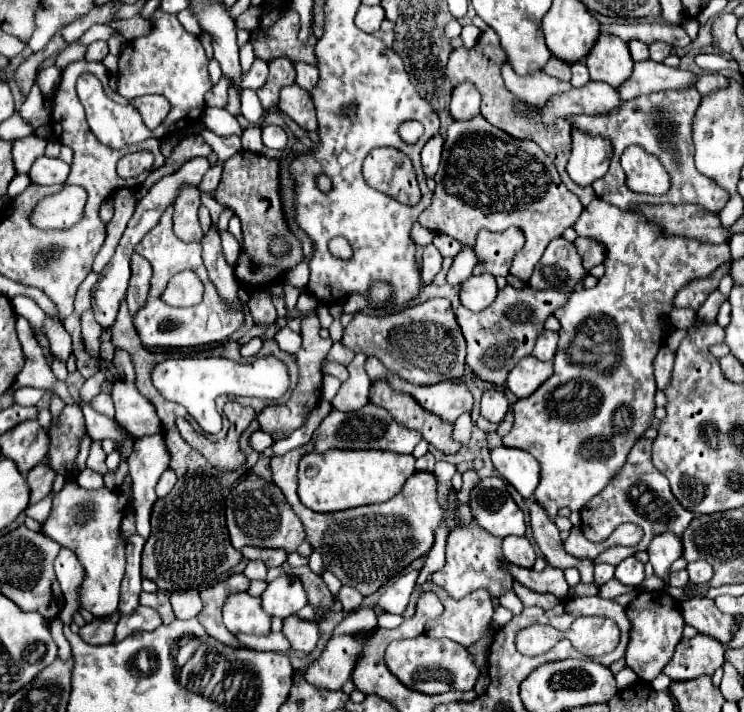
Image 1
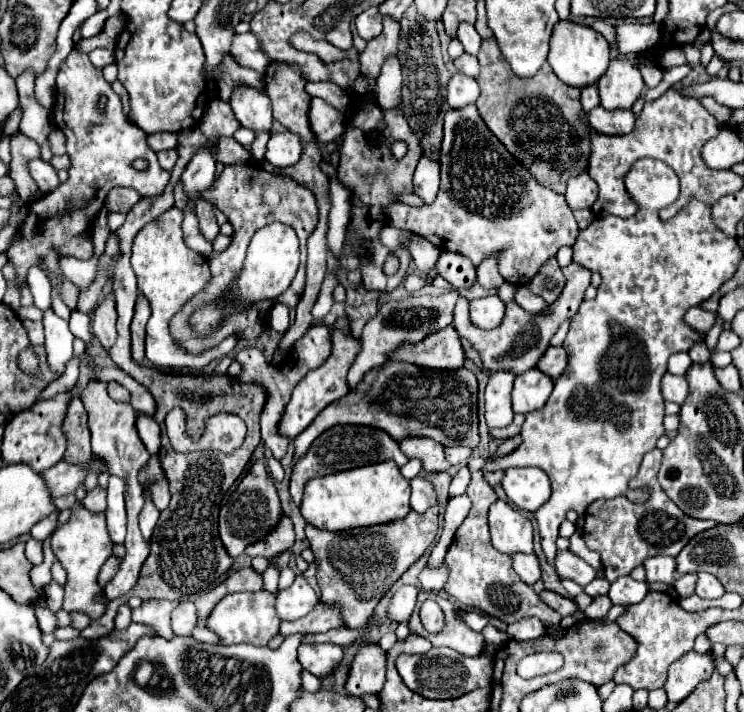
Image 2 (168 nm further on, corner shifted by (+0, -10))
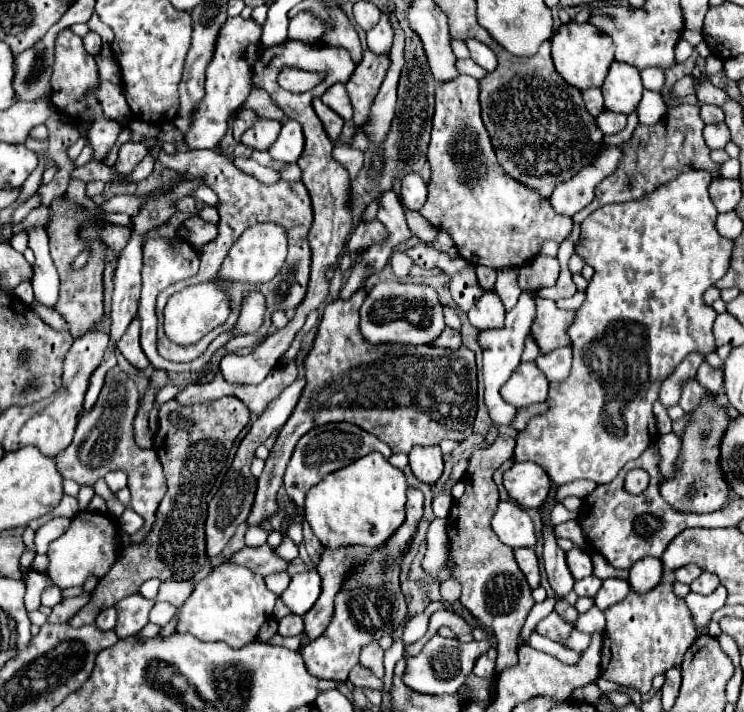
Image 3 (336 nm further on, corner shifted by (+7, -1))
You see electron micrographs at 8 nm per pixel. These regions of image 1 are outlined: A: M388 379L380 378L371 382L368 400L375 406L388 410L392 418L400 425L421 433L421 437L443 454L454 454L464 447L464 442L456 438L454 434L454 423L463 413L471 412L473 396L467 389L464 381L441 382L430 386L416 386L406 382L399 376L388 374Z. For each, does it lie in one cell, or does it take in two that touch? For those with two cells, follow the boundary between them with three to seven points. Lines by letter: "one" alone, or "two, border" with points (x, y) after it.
A: two, border (387, 379), (396, 389), (408, 393), (426, 409), (452, 422)

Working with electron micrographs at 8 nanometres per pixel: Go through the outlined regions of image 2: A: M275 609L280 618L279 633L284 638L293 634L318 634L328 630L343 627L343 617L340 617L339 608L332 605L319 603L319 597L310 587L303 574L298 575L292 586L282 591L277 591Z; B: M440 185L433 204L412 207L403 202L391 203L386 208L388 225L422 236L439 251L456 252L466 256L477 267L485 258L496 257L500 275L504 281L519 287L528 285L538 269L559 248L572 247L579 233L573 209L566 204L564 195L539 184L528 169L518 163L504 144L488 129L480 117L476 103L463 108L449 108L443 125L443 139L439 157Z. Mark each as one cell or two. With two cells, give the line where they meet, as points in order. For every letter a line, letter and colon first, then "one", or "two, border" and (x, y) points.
A: two, border (318, 602), (307, 614), (297, 619), (281, 621)
B: one

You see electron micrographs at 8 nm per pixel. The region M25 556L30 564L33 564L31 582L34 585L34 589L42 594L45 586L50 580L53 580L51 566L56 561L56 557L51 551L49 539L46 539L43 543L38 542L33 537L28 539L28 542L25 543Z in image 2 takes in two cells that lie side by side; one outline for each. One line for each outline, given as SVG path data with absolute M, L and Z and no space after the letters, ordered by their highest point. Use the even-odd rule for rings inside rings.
M33 537L25 543L25 556L33 567L39 566L44 560L42 543L35 540Z
M46 539L45 542L42 543L43 546L43 554L44 560L42 564L39 566L32 567L31 570L31 582L34 585L34 589L36 592L42 594L45 589L45 586L52 579L51 575L51 566L54 561L56 561L56 557L54 557L53 552L51 551L51 544L49 539Z

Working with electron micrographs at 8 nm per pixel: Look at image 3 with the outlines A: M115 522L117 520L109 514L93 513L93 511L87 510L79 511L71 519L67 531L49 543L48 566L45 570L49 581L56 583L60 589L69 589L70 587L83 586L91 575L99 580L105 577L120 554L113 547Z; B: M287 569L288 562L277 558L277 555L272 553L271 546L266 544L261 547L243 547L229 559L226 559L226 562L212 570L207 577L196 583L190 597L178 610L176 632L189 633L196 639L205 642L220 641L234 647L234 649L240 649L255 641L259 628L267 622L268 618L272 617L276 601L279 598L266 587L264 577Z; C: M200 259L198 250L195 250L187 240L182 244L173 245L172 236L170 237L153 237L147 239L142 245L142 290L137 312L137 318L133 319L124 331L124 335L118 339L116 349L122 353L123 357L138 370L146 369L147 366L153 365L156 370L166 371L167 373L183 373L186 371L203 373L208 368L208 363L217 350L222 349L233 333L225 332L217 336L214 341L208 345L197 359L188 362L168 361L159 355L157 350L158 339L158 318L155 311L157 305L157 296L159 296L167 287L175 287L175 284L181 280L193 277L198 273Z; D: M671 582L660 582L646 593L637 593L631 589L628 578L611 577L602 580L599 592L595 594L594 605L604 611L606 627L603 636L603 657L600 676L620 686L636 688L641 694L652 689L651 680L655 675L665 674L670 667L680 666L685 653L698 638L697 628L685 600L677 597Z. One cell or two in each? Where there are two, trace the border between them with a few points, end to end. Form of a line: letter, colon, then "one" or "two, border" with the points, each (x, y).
A: one
B: two, border (226, 562), (244, 565), (252, 572), (263, 577)
C: two, border (138, 317), (140, 349), (150, 364)
D: two, border (631, 589), (621, 600), (609, 606), (605, 611)

